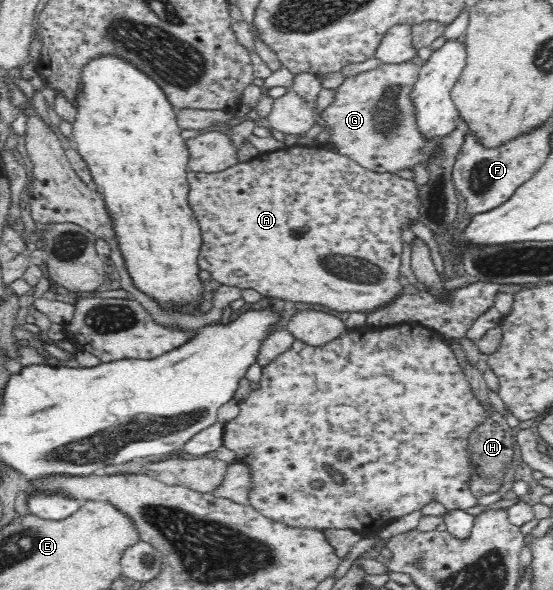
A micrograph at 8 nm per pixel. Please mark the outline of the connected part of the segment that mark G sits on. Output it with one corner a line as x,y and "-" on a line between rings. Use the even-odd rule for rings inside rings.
412,61
402,64
378,65
370,70
364,70
356,75
346,77
334,89
332,102
319,112
322,118
322,130
328,132
328,146
331,151
356,161
366,170
376,173
402,172
414,170
416,166
426,166
434,154
440,150
440,141
436,137
426,137
419,130
416,121
416,108
411,92
419,75
419,66

